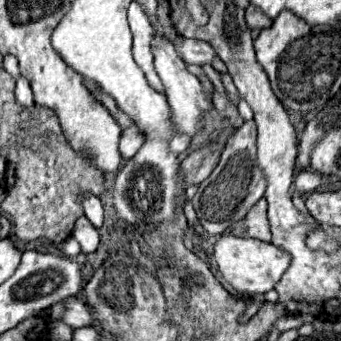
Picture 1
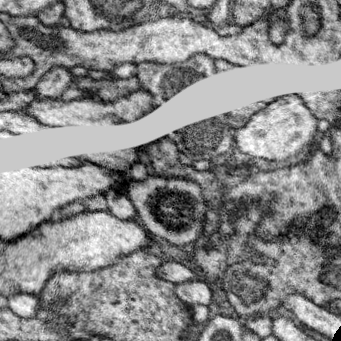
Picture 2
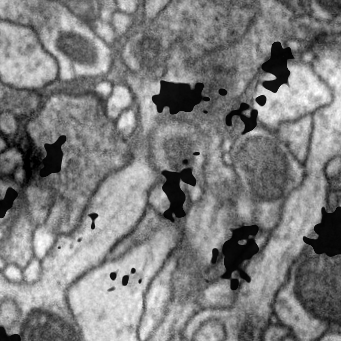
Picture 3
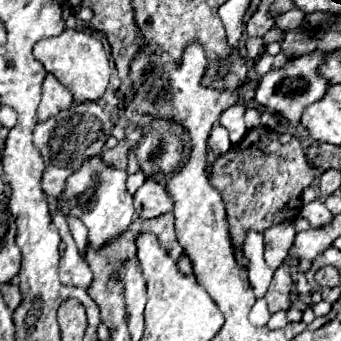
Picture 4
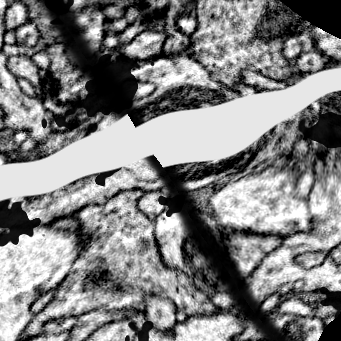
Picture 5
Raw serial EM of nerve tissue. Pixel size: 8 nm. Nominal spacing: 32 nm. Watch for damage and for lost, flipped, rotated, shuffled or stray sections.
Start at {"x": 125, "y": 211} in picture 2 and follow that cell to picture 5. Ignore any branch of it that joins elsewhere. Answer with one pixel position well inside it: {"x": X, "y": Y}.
{"x": 152, "y": 204}

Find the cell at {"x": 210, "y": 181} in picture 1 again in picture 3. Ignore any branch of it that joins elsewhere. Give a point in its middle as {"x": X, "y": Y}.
{"x": 266, "y": 168}

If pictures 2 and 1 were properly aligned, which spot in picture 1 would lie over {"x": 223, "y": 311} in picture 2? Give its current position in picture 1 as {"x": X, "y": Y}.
{"x": 82, "y": 270}

